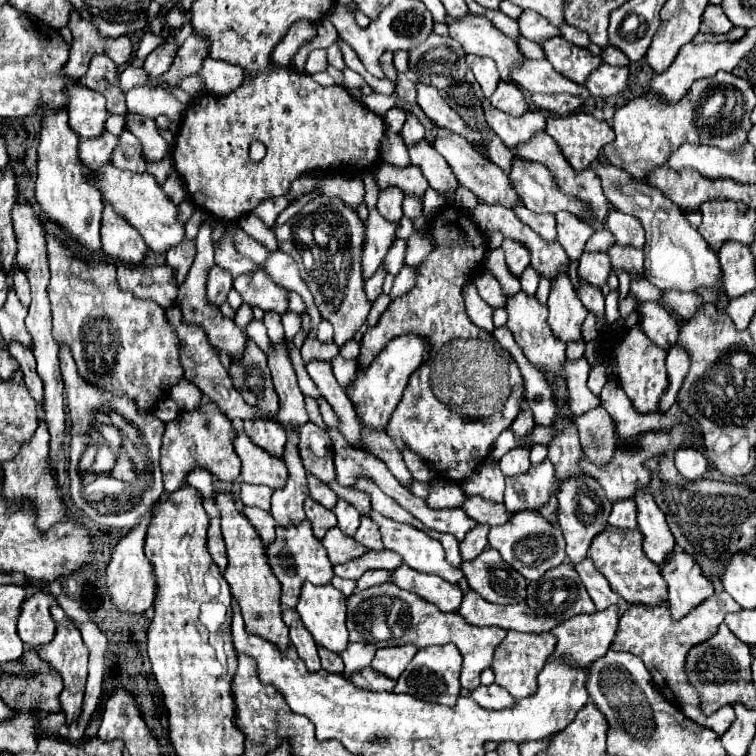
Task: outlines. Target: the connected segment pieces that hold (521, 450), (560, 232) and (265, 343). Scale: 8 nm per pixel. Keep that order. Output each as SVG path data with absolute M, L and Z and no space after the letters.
M517 447L517 449L511 449L509 453L503 455L503 459L499 461L499 467L503 471L503 475L521 475L521 473L527 473L529 467L531 467L531 461L529 461L529 449L525 447Z
M559 211L555 217L557 217L557 241L563 245L567 257L571 261L577 261L583 253L587 239L593 235L593 227L565 211Z
M253 319L249 325L247 325L247 335L249 339L255 341L255 345L261 349L261 351L269 351L269 337L267 337L267 331L265 331L265 325L259 321L259 319Z

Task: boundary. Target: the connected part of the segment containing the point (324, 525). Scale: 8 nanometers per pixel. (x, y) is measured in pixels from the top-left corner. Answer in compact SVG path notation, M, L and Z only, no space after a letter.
M307 499L305 501L305 515L307 519L311 521L311 527L313 527L313 535L317 539L323 539L323 535L327 533L327 529L331 529L333 525L337 525L337 517L333 511L325 509L323 505L315 503L313 499Z

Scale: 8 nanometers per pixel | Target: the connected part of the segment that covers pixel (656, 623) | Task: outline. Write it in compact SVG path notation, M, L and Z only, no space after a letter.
M715 593L711 595L711 599L703 601L699 607L695 607L695 611L691 611L689 615L685 615L681 621L673 621L667 605L659 605L655 609L647 609L647 607L639 607L639 605L631 605L627 615L623 615L623 619L619 621L619 629L615 633L615 639L611 643L613 651L629 651L633 655L637 655L645 667L651 671L651 677L655 681L655 685L659 687L659 691L673 703L677 705L679 710L683 711L683 715L691 721L695 721L697 725L706 726L719 733L722 736L735 718L735 713L731 705L726 705L719 709L716 713L707 716L701 711L701 697L699 693L691 687L687 675L685 675L685 659L691 647L711 639L719 625L723 623L727 613L737 613L741 611L739 603L733 601L733 597L729 593Z

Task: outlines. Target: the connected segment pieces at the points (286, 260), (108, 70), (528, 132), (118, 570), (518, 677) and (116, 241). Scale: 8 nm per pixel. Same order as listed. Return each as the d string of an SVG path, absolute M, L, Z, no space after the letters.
M275 251L275 253L271 253L271 259L267 259L267 263L263 265L263 269L265 269L267 275L271 275L271 279L275 283L279 283L281 287L287 287L289 291L295 291L295 293L301 295L301 299L309 307L309 313L307 315L311 317L311 327L313 327L313 333L309 337L315 339L317 325L321 321L321 315L315 309L315 305L313 305L313 297L311 297L311 291L307 289L307 283L299 275L297 263L291 259L291 255L287 255L283 251Z
M95 55L91 59L89 71L83 77L83 85L99 91L107 99L107 111L115 115L125 115L125 93L119 87L119 71L117 65L107 55Z
M489 107L485 111L485 121L503 139L503 143L507 143L507 147L511 147L511 149L515 149L525 139L531 139L531 135L535 135L535 131L545 129L545 117L539 111L529 111L527 115L511 117L495 107Z
M141 523L139 527L131 529L131 533L117 543L111 563L107 565L107 591L113 601L113 607L119 613L145 613L155 601L155 575L151 571L151 561L143 553L145 533L147 523Z
M507 631L507 637L503 639L501 647L495 651L493 659L493 673L495 683L509 691L515 699L525 699L535 693L537 687L537 675L543 669L547 657L551 657L555 651L555 637L551 633L519 633L519 631Z
M107 201L103 205L101 245L105 255L121 265L139 265L147 253L143 237Z

